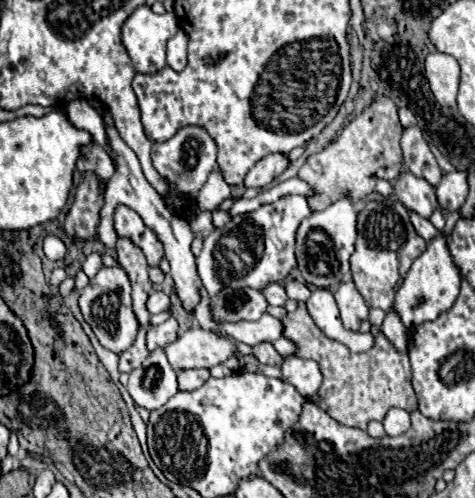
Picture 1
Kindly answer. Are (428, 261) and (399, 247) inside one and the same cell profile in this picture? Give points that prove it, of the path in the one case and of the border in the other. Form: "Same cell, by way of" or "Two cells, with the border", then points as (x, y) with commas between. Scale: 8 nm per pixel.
Two cells, with the border (391, 310), (396, 291), (402, 285), (402, 281), (404, 281), (404, 277), (410, 270), (412, 263), (425, 251), (427, 242)

